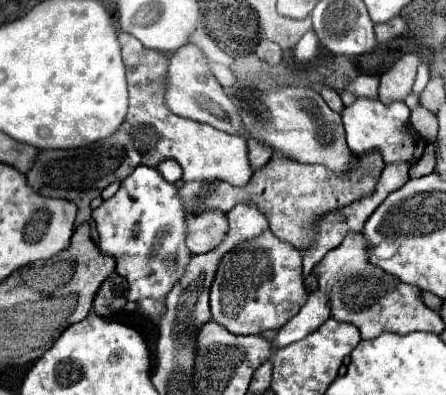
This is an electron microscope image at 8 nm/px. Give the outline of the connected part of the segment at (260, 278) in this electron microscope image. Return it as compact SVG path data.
M270 231L224 253L210 289L212 319L234 335L260 335L268 329L280 329L302 309L306 299L300 251L276 239Z

